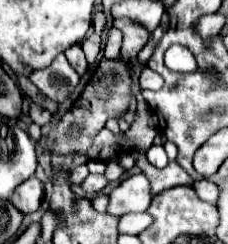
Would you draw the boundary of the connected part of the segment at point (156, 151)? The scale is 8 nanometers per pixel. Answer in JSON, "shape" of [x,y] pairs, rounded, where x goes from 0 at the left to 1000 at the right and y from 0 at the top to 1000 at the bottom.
{"shape":[[[662,594],[654,619],[645,619],[645,652],[662,676],[680,676],[689,693],[715,693],[732,676],[732,635],[724,635],[724,611],[715,594]]]}

